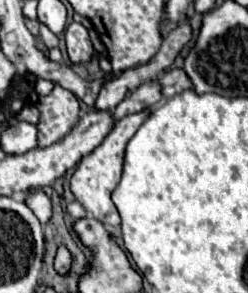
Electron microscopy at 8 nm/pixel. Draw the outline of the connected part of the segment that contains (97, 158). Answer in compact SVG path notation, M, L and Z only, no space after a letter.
M139 112L139 114L131 114L121 118L119 122L115 122L115 128L105 136L105 140L91 152L87 154L79 166L75 168L73 176L71 176L71 192L75 196L75 200L99 222L103 224L111 224L111 226L119 226L119 212L111 200L111 192L117 188L119 180L121 180L121 170L123 170L123 156L125 156L125 146L131 140L131 136L137 132L139 124L143 122L143 116L147 116L147 112Z

